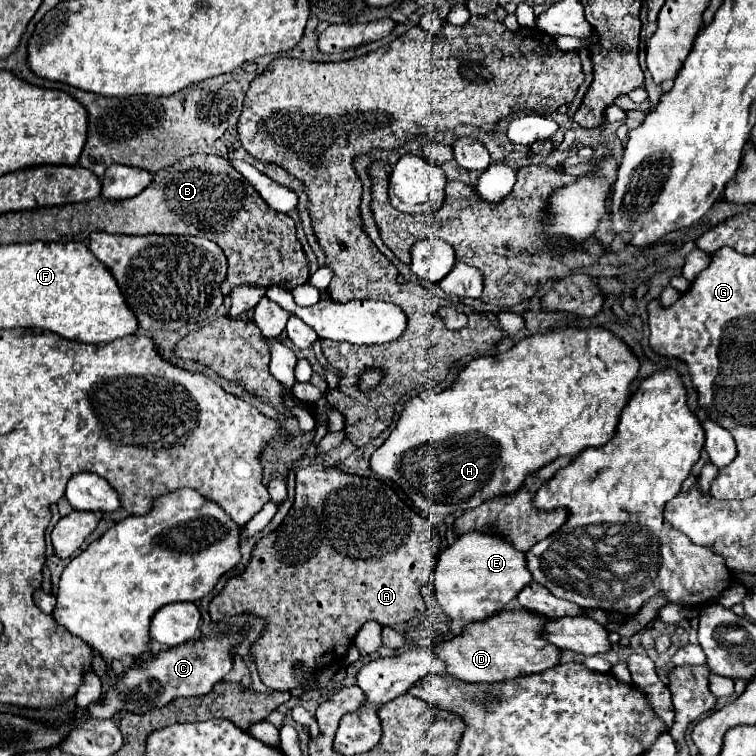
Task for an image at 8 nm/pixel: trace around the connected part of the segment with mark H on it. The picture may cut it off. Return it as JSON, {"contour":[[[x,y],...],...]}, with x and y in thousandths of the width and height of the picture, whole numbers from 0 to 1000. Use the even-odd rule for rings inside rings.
{"contour":[[[739,434],[739,437],[729,437],[724,442],[705,442],[692,447],[687,455],[681,455],[679,460],[673,460],[671,466],[660,466],[652,471],[634,471],[628,476],[623,476],[610,495],[604,497],[604,503],[599,505],[597,513],[581,519],[581,521],[567,521],[567,519],[557,519],[552,524],[546,524],[530,545],[530,556],[522,563],[522,569],[515,574],[515,579],[491,601],[488,606],[488,619],[504,630],[504,632],[515,632],[520,635],[536,653],[538,659],[546,664],[549,675],[557,677],[562,685],[567,685],[570,690],[578,688],[578,680],[583,683],[604,683],[612,675],[623,675],[636,669],[642,661],[649,659],[663,659],[663,656],[673,656],[681,653],[694,632],[710,622],[716,622],[718,616],[724,616],[726,611],[731,611],[739,603],[766,603],[774,593],[782,590],[798,590],[800,585],[806,585],[813,574],[816,558],[819,558],[819,548],[827,540],[827,534],[832,532],[832,511],[837,505],[837,500],[845,492],[845,476],[840,474],[840,468],[832,463],[832,458],[827,452],[821,452],[816,444],[811,444],[803,437],[795,434]]]}

